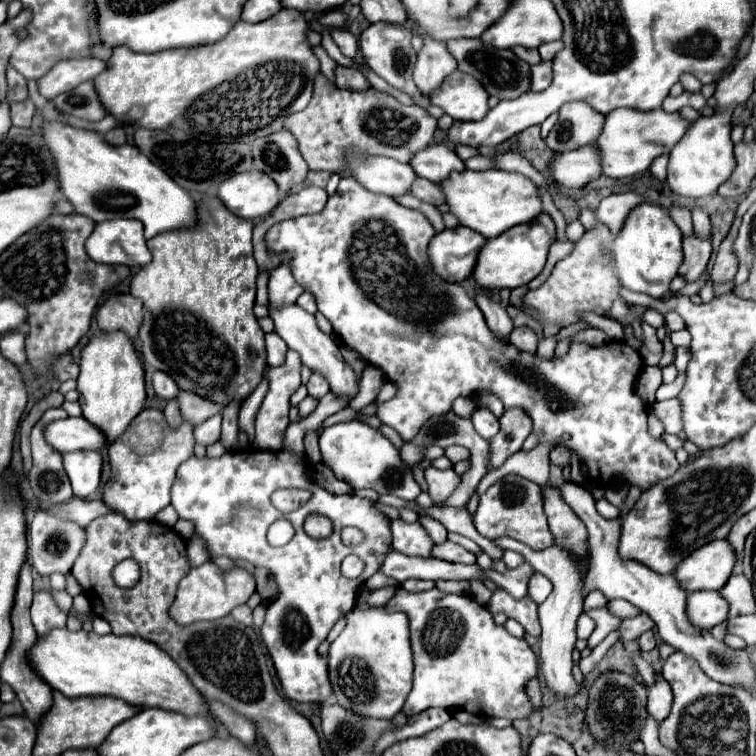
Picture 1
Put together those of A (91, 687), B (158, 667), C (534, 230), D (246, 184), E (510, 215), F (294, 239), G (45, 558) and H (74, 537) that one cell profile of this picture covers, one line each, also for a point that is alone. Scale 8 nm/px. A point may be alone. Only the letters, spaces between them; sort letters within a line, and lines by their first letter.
A B
C
D
E
F
G H

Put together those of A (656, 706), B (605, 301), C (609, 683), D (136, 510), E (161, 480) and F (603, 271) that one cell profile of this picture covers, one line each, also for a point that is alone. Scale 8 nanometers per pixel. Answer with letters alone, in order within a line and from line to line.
A
B F
C
D E

